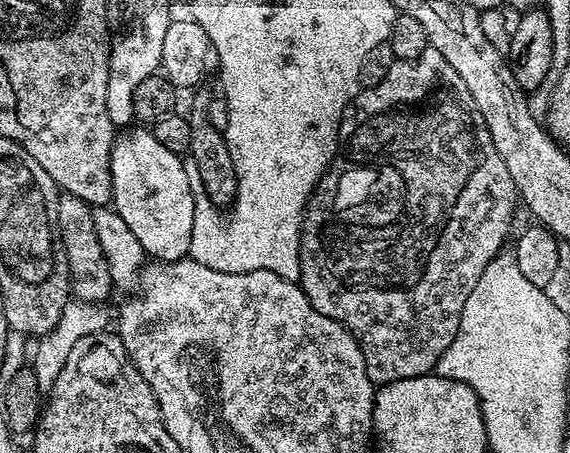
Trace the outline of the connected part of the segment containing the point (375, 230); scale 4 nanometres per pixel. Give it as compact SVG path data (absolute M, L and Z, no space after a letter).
M432 48L420 52L420 56L410 62L396 60L392 68L388 68L388 76L384 76L380 84L359 89L358 95L350 101L344 112L338 129L338 152L318 181L318 187L311 194L306 211L302 214L302 229L298 231L298 276L301 288L320 313L341 322L357 340L368 376L378 386L431 373L437 367L440 356L444 356L448 344L452 344L458 335L462 309L472 288L476 288L484 268L488 268L491 260L503 253L505 246L502 245L506 242L506 233L514 218L514 205L517 207L519 202L512 176L508 176L508 168L504 168L504 160L500 160L496 144L492 144L492 136L488 136L484 116L480 116L476 100L472 100L472 92L468 92L456 68L452 68L452 64L448 64L448 60L444 60L444 56Z

